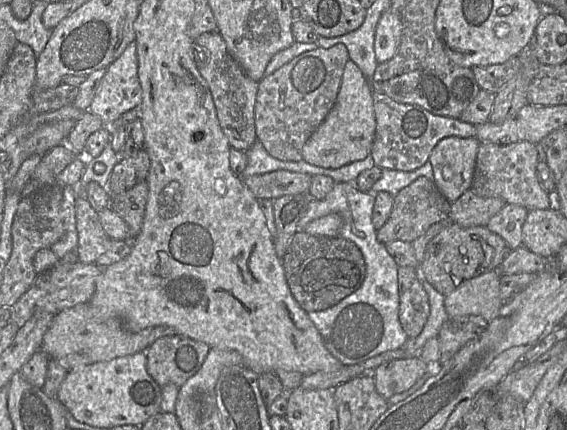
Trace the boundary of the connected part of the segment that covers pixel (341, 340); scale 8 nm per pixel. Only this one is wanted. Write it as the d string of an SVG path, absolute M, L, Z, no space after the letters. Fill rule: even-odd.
M429 161L413 171L382 169L380 179L374 183L369 192L358 190L355 183L335 183L325 198L310 201L306 213L298 222L298 231L303 231L303 228L315 219L331 213L339 214L343 222L338 236L352 241L360 249L365 260L366 275L362 285L356 291L329 309L307 313L321 334L327 350L343 365L358 364L399 348L404 350L404 356L400 359L420 357L426 342L431 338L437 338L443 324L450 319L444 307L445 296L427 281L422 280L423 288L429 298L430 313L420 335L412 339L407 336L399 321L399 266L387 252L385 245L378 242L377 230L372 223L376 193L385 191L395 197L401 189L419 177L434 181L432 165Z

